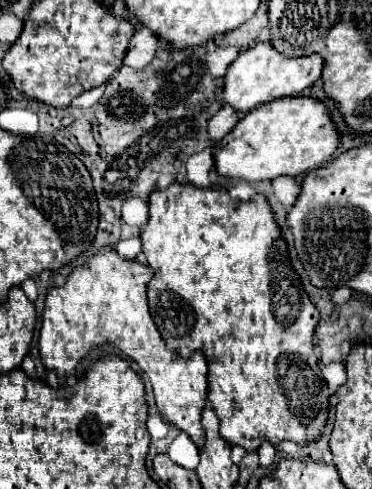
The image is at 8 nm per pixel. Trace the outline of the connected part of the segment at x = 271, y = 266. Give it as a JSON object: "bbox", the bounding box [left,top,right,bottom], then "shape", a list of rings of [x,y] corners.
{"bbox":[140,181,328,451],"shape":[[[172,181],[166,189],[154,189],[150,193],[150,217],[146,221],[146,225],[142,225],[140,229],[140,239],[142,239],[142,247],[148,259],[148,265],[154,269],[154,277],[148,283],[148,305],[150,305],[150,313],[154,317],[154,323],[160,329],[162,339],[166,341],[166,345],[174,351],[178,351],[182,357],[188,357],[190,351],[202,351],[206,355],[208,361],[208,401],[212,403],[218,419],[220,419],[220,435],[230,443],[230,445],[242,445],[246,451],[256,451],[260,447],[260,443],[270,441],[270,443],[278,443],[284,439],[292,439],[292,441],[314,441],[320,437],[324,423],[328,419],[328,387],[326,383],[320,379],[320,367],[318,367],[318,359],[314,355],[314,329],[320,321],[320,313],[314,307],[314,303],[310,301],[310,297],[306,295],[300,275],[294,271],[290,257],[288,257],[288,245],[282,239],[282,229],[276,223],[274,211],[268,205],[266,195],[258,193],[248,201],[240,201],[240,199],[232,199],[228,193],[220,193],[214,191],[212,187],[202,189],[196,187],[192,183],[178,183]]]}

